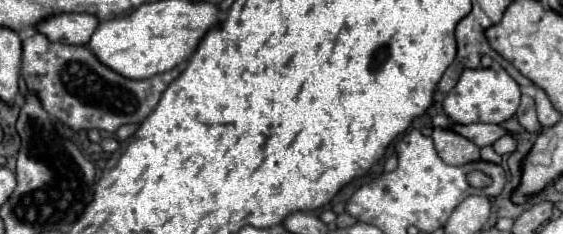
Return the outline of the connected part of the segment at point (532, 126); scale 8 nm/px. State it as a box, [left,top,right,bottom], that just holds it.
[517,95,541,133]

